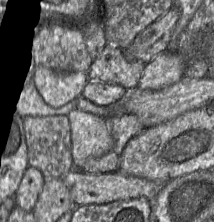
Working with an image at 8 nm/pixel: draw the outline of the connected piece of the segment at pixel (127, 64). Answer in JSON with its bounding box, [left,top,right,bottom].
[87,43,144,90]

